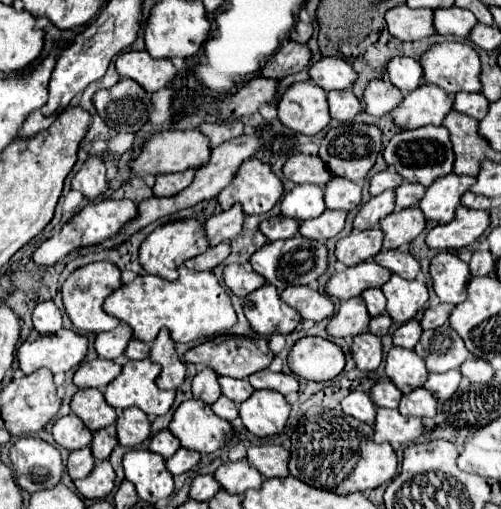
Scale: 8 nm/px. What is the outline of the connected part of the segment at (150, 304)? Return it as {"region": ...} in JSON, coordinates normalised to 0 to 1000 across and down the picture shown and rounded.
{"region":[[[367,521],[355,525],[355,552],[339,556],[311,540],[275,540],[267,552],[236,564],[208,591],[208,611],[240,631],[255,635],[267,650],[267,662],[303,674],[323,642],[339,646],[339,658],[351,674],[415,670],[471,635],[471,615],[463,607],[459,583],[447,564],[435,556],[419,532],[383,532]]]}

